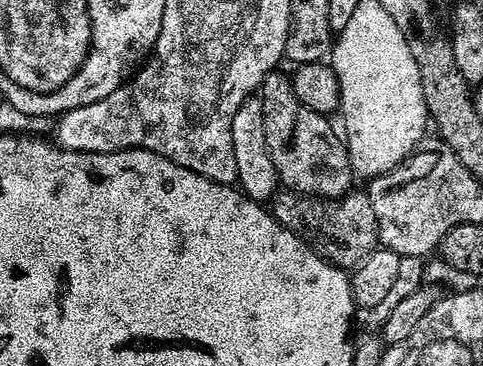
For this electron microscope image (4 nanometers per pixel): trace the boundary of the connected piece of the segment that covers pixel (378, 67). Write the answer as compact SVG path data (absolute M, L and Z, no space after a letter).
M345 24L330 47L329 65L339 81L342 133L352 171L363 180L389 172L396 162L405 160L424 141L423 129L429 126L417 60L413 60L413 52L409 52L401 28L397 28L397 24Z

